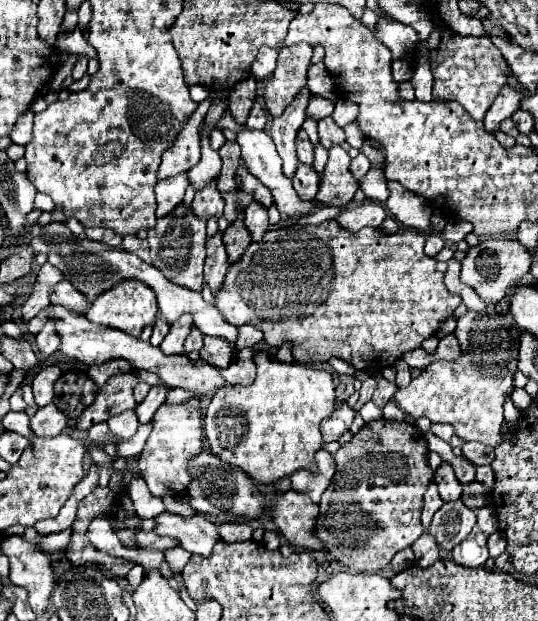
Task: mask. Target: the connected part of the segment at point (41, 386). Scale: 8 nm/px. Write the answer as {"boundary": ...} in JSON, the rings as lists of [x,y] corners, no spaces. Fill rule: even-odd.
{"boundary":[[[46,366],[34,376],[32,390],[38,406],[46,406],[54,400],[54,384],[60,376],[62,376],[62,370],[58,366]]]}

